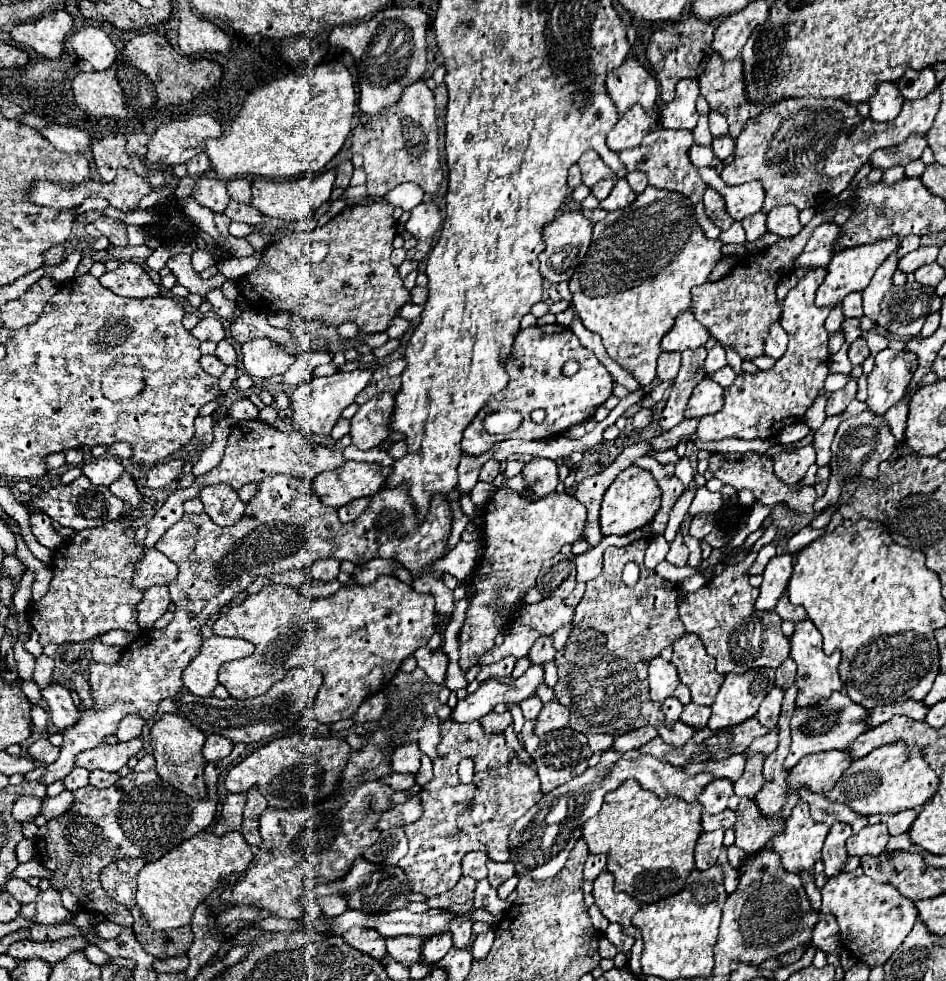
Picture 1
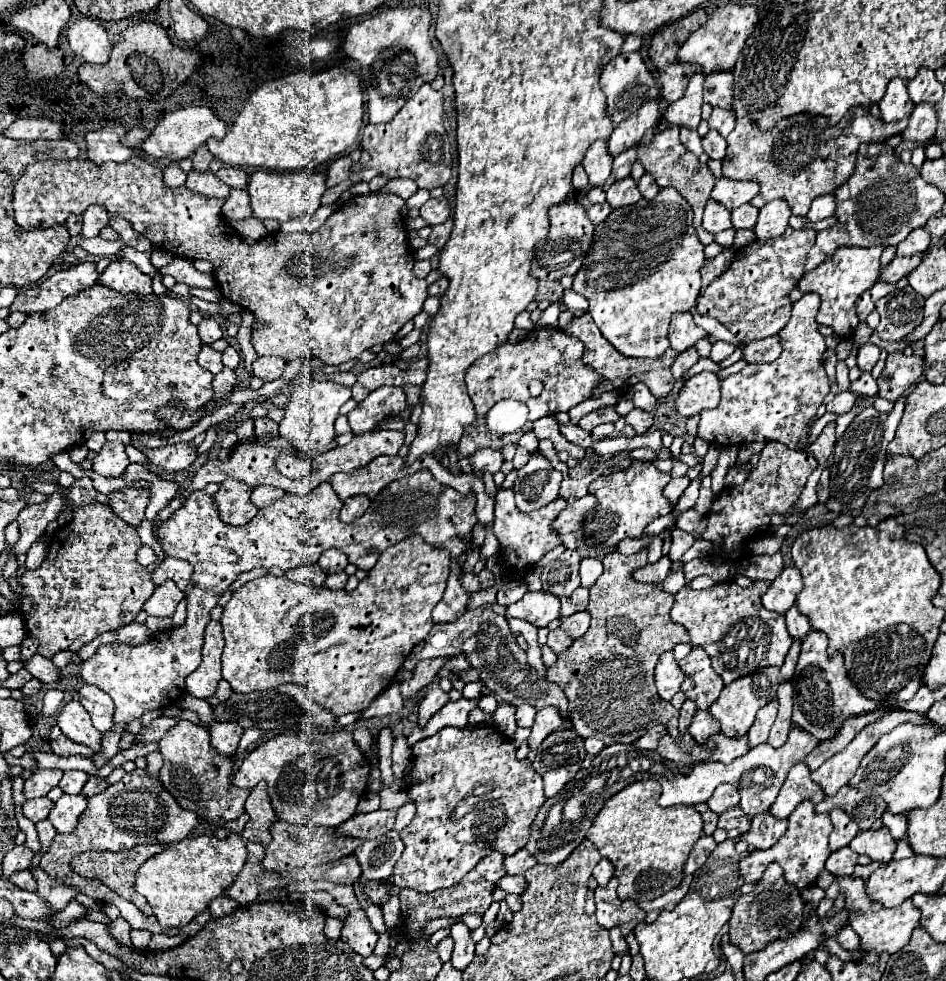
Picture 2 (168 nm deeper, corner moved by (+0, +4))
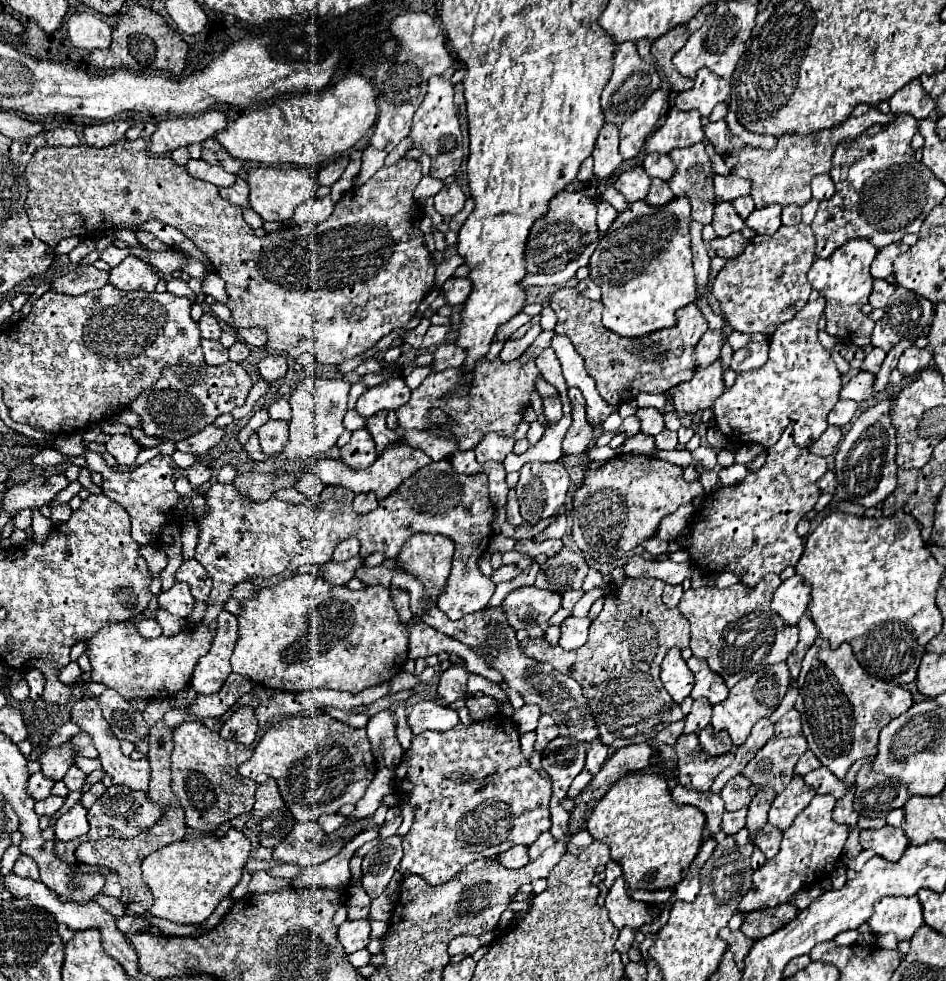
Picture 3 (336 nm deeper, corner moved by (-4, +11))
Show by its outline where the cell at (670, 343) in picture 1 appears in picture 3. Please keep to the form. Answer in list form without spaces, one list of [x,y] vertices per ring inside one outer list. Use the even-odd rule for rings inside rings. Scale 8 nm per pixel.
[[[560,288],[556,290],[556,294],[552,296],[550,300],[550,308],[556,312],[558,316],[558,324],[554,328],[556,334],[564,334],[572,340],[576,352],[584,358],[586,362],[586,372],[594,378],[596,382],[596,388],[600,392],[600,396],[610,402],[610,404],[620,404],[620,402],[626,402],[626,400],[632,400],[636,398],[640,392],[648,392],[648,394],[662,394],[686,380],[692,378],[694,374],[694,346],[698,344],[698,340],[702,338],[702,334],[708,330],[708,322],[706,318],[702,316],[702,312],[698,310],[696,304],[688,304],[684,308],[680,308],[676,312],[676,326],[670,328],[670,330],[664,330],[664,332],[658,332],[658,334],[664,334],[666,340],[656,340],[654,336],[656,334],[650,334],[650,336],[644,336],[642,340],[628,340],[628,338],[622,338],[610,330],[606,330],[600,322],[600,316],[602,316],[602,302],[594,302],[594,300],[588,300],[584,296],[580,296],[576,292],[576,288]]]

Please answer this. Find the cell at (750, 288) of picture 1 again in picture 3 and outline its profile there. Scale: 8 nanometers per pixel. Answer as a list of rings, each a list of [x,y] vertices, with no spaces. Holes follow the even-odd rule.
[[[806,224],[780,226],[772,236],[756,234],[740,256],[726,262],[712,284],[712,294],[718,298],[728,324],[738,332],[772,336],[782,322],[792,320],[806,306],[812,290],[806,274],[816,258],[814,250],[816,240]]]

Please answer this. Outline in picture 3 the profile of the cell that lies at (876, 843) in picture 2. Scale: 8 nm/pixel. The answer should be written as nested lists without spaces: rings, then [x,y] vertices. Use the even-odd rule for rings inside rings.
[[[884,826],[882,830],[862,830],[860,832],[862,848],[874,850],[878,856],[894,862],[902,856],[906,846],[910,844],[904,830],[896,826]]]

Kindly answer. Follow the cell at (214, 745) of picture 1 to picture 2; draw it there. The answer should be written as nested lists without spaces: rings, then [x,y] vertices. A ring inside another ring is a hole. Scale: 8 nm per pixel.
[[[226,721],[226,723],[214,723],[210,727],[210,735],[212,735],[212,747],[224,755],[234,755],[240,743],[244,729],[234,723],[234,721]]]

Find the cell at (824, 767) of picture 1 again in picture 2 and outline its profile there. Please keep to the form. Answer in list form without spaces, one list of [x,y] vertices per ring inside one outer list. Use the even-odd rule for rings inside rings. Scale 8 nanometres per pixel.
[[[798,763],[788,773],[770,813],[776,819],[788,819],[790,813],[806,799],[810,799],[812,803],[820,803],[824,799],[824,791],[810,779],[810,769],[804,763]]]

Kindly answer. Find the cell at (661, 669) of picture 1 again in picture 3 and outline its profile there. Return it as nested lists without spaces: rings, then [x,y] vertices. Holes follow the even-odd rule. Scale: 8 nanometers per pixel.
[[[672,648],[666,654],[666,658],[660,666],[660,678],[674,702],[680,704],[686,696],[690,696],[690,690],[694,686],[694,676],[692,676],[690,668],[686,666],[686,662],[682,660],[678,648]]]

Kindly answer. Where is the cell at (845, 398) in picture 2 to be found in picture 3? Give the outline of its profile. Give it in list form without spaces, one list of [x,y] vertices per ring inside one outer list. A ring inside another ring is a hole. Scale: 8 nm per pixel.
[[[838,400],[836,406],[828,414],[828,424],[844,428],[854,418],[856,408],[858,408],[858,402],[854,402],[854,400]]]

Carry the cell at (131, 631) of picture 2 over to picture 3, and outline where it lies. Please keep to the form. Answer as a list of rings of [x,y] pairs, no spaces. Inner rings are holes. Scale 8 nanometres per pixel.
[[[144,620],[136,628],[138,628],[138,632],[140,632],[142,638],[158,638],[158,634],[162,634],[162,630],[160,630],[160,626],[158,626],[156,620]]]

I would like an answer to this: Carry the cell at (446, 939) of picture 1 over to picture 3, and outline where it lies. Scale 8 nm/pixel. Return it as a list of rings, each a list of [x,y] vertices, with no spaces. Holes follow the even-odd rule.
[[[456,936],[454,940],[450,940],[448,944],[448,954],[456,956],[456,954],[474,954],[480,948],[480,940],[476,936]]]

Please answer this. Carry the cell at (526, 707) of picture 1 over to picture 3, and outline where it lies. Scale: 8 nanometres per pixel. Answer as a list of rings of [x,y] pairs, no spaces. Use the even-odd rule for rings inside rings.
[[[524,704],[522,708],[518,708],[512,716],[512,722],[516,724],[518,732],[530,732],[530,730],[536,730],[536,724],[538,724],[538,718],[540,718],[540,708],[538,706],[530,706],[530,704]]]

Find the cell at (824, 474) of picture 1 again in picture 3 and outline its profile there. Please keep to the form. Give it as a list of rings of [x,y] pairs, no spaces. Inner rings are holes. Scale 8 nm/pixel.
[[[828,470],[820,480],[818,480],[818,488],[822,494],[834,494],[834,488],[836,488],[836,478],[834,478],[834,472]]]

